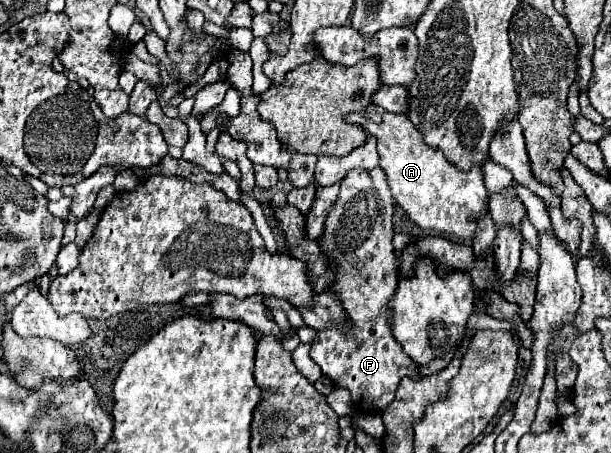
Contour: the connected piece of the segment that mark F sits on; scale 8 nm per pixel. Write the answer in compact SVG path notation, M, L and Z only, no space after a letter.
M379 167L367 171L367 169L353 169L341 179L341 193L335 201L333 209L327 215L325 231L321 233L321 247L331 257L331 261L337 265L337 285L333 285L333 291L339 295L345 313L355 329L323 329L317 331L317 341L311 345L311 357L321 367L323 375L331 377L335 385L347 387L351 391L351 397L355 405L373 407L363 411L383 411L393 399L397 385L403 377L419 377L417 365L413 359L397 345L397 339L391 333L391 309L389 299L393 297L397 289L397 261L395 261L395 249L391 245L393 239L393 209L395 201L389 189L389 183L385 181L385 173L381 173Z

